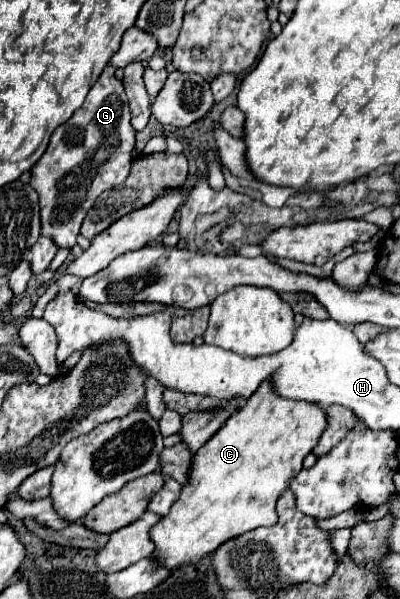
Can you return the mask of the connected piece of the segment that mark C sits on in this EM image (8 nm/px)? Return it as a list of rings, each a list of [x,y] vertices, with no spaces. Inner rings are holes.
[[[263,382],[255,396],[251,396],[247,404],[237,410],[235,416],[231,416],[217,430],[217,434],[203,448],[199,448],[199,452],[193,454],[191,472],[187,482],[181,486],[179,498],[171,506],[171,512],[163,516],[149,532],[155,544],[153,558],[157,564],[169,570],[197,564],[213,550],[217,550],[223,542],[255,530],[257,526],[275,524],[275,500],[283,490],[287,490],[287,480],[291,480],[291,476],[301,470],[303,458],[313,450],[323,428],[325,412],[319,406],[275,396],[271,382]]]

